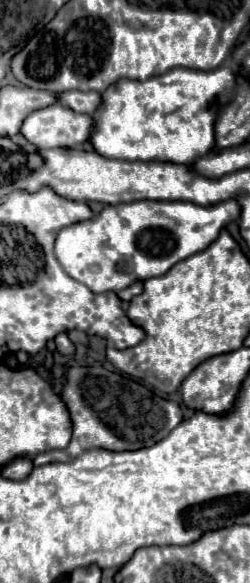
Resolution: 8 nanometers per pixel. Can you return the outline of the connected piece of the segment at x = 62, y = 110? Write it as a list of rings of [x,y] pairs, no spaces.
[[[55,103],[27,115],[21,133],[29,143],[41,149],[55,149],[85,143],[91,135],[91,127],[93,119],[89,115],[75,113],[69,107]]]

